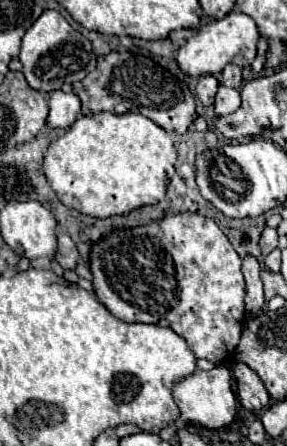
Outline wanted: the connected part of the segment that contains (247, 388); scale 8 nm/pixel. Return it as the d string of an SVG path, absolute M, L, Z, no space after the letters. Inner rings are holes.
M239 362L233 368L233 376L237 380L237 396L239 396L239 402L241 402L241 406L245 410L261 412L261 410L265 410L271 404L271 398L269 398L269 394L265 390L261 378L247 364Z

